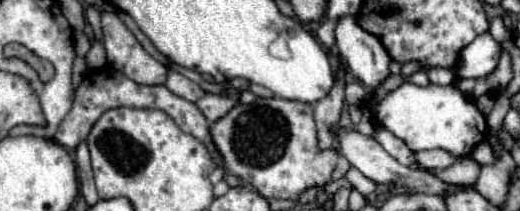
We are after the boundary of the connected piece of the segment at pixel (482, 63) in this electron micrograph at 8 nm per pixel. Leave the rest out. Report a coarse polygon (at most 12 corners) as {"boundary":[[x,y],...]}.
{"boundary":[[490,32],[460,50],[454,72],[486,78],[502,48]]}

